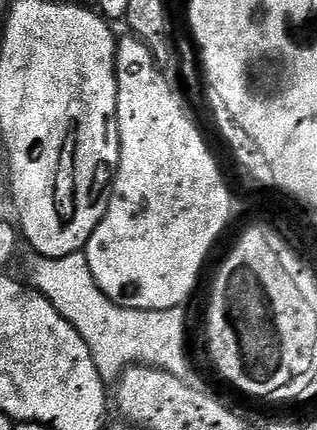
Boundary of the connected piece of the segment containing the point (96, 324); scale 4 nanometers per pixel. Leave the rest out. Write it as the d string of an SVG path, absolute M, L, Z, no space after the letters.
M85 252L73 253L72 255L64 255L63 257L40 257L35 256L34 262L30 265L29 284L37 289L42 297L48 299L48 303L52 303L52 307L56 307L56 311L60 311L60 315L64 319L68 319L68 323L80 335L80 339L84 339L84 343L88 343L88 351L92 351L92 363L96 363L96 371L100 371L102 380L107 383L117 382L118 378L126 372L132 365L148 365L152 369L162 369L166 373L171 373L176 377L183 379L189 378L190 365L186 362L186 309L179 307L177 309L165 309L164 311L144 311L143 309L125 309L122 305L118 305L112 299L108 299L108 295L104 295L104 291L100 291L100 287L96 283L96 279L92 275L92 267L88 267L88 259Z

